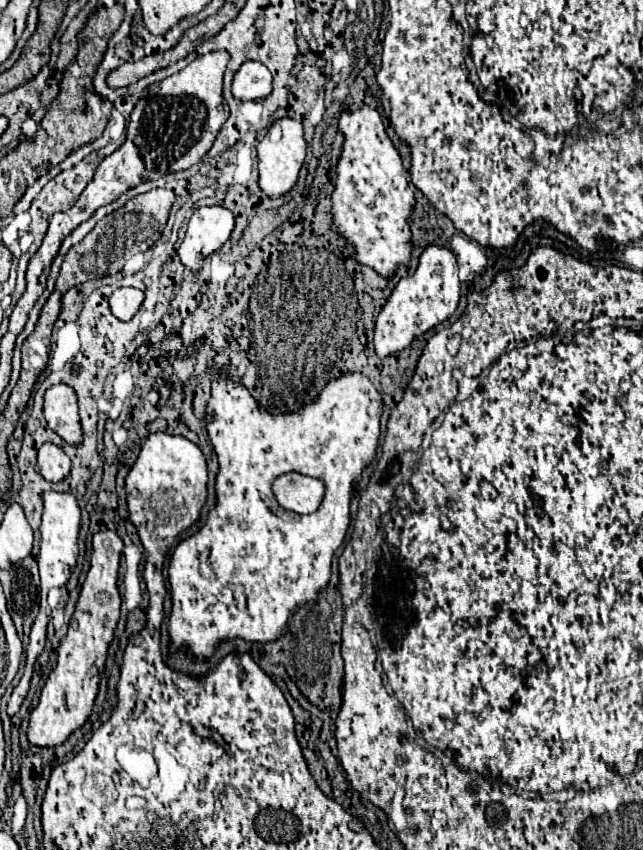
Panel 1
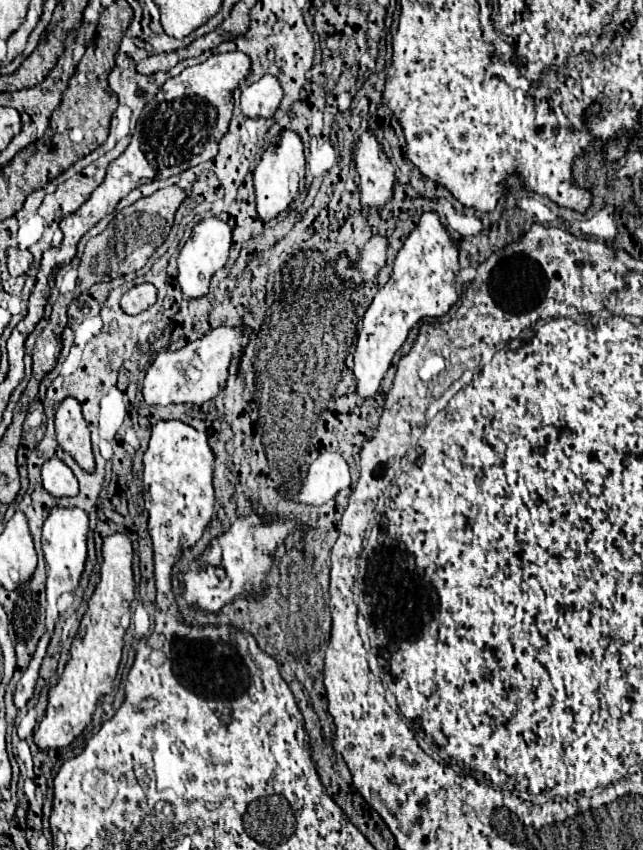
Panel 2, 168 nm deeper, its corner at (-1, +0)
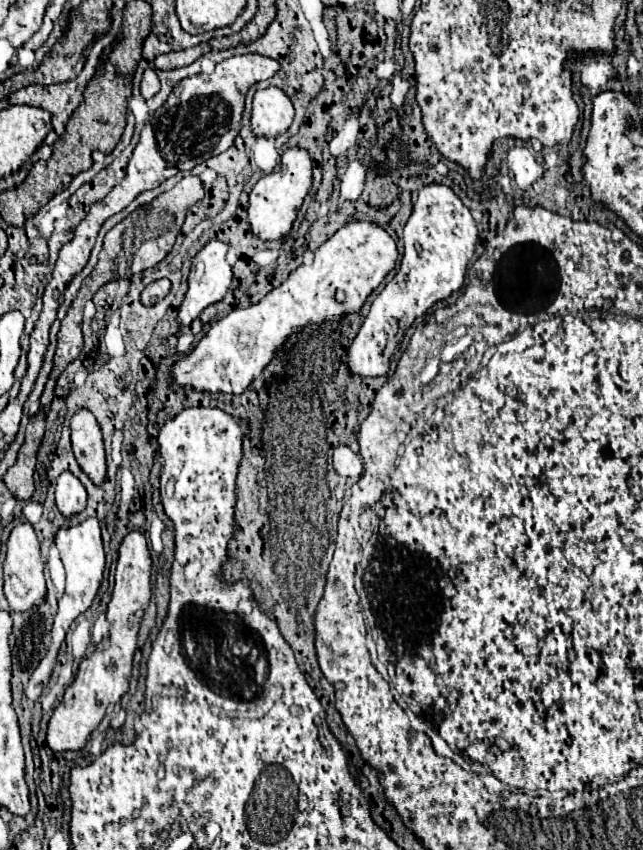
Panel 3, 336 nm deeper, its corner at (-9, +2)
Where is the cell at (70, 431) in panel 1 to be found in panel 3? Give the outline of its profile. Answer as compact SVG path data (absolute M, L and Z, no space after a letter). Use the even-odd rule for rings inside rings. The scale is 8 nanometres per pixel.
M80 409L70 423L72 447L78 465L92 479L94 485L102 485L106 477L106 453L102 431L96 417L88 409Z

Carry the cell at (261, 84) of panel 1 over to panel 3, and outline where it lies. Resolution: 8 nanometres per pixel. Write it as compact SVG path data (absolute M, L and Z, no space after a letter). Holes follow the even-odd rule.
M278 87L256 91L252 103L252 133L260 137L278 137L292 125L294 107L288 95Z

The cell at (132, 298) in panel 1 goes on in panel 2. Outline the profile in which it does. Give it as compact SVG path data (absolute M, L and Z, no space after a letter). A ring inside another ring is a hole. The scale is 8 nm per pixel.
M142 283L142 285L136 285L122 295L120 307L128 315L136 315L136 313L142 313L144 309L148 309L150 305L154 305L154 301L156 301L154 285Z

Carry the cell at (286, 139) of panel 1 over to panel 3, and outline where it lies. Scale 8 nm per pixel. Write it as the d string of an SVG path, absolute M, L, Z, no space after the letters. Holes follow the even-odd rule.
M288 149L282 155L282 167L278 173L264 175L252 187L248 195L248 223L250 233L262 241L276 241L290 233L296 221L298 209L312 187L312 161L304 149Z

